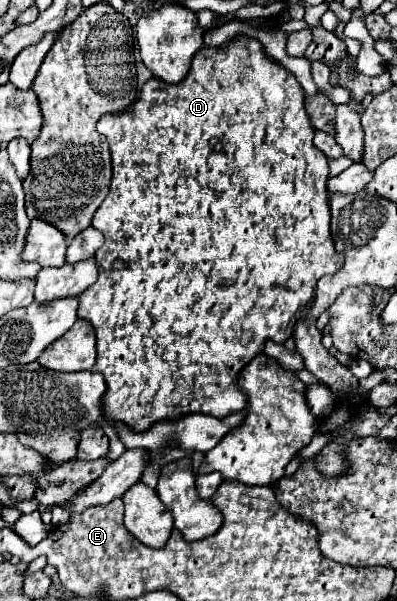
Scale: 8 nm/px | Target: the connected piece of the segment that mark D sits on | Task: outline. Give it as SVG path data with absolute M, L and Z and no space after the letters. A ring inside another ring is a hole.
M237 35L229 41L225 41L223 45L205 45L193 59L193 65L191 65L191 71L187 73L187 77L177 83L177 85L169 85L169 83L163 83L161 79L157 77L151 77L139 97L135 99L135 103L129 105L129 109L125 111L119 111L119 113L113 113L113 115L103 115L97 123L97 131L103 133L107 137L107 143L109 143L109 149L111 149L111 159L113 159L113 177L111 177L111 185L109 185L109 195L105 197L105 201L101 203L101 207L97 209L95 217L93 217L93 227L99 229L103 235L105 235L105 243L103 247L95 253L95 261L97 261L97 267L99 267L99 279L87 287L81 295L79 295L79 311L77 315L81 319L87 319L93 327L95 327L95 333L97 333L97 363L93 365L93 371L101 373L107 381L107 395L103 397L103 407L105 407L105 413L113 419L113 421L123 421L127 423L129 427L133 427L135 431L145 431L147 427L151 427L155 421L161 421L161 419L175 419L175 417L181 417L185 413L207 413L207 415L213 415L213 417L227 417L231 413L237 413L237 411L243 411L243 407L247 405L247 399L245 395L237 389L237 375L239 371L243 369L243 365L247 365L257 353L263 351L263 345L267 339L275 341L275 343L283 343L287 341L291 335L293 335L293 329L291 325L299 319L297 313L301 313L311 301L313 301L313 295L315 295L315 285L321 277L325 275L335 275L341 265L343 265L343 255L335 253L333 249L333 239L331 239L331 233L329 233L329 191L327 191L327 179L329 179L329 161L327 157L313 145L313 125L311 125L311 119L307 117L307 111L305 111L305 91L303 87L299 85L299 81L295 79L293 73L289 73L279 61L267 57L263 45L259 43L259 39L255 37L249 37L249 35Z

